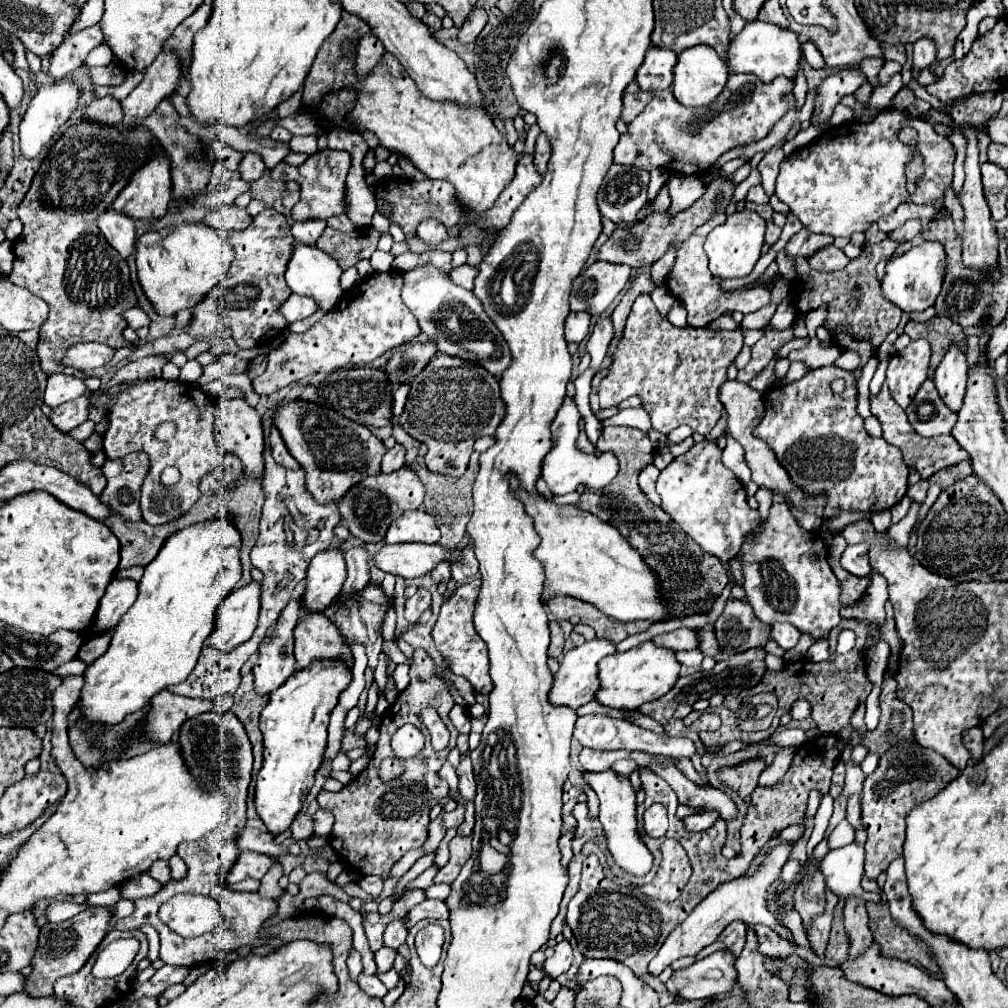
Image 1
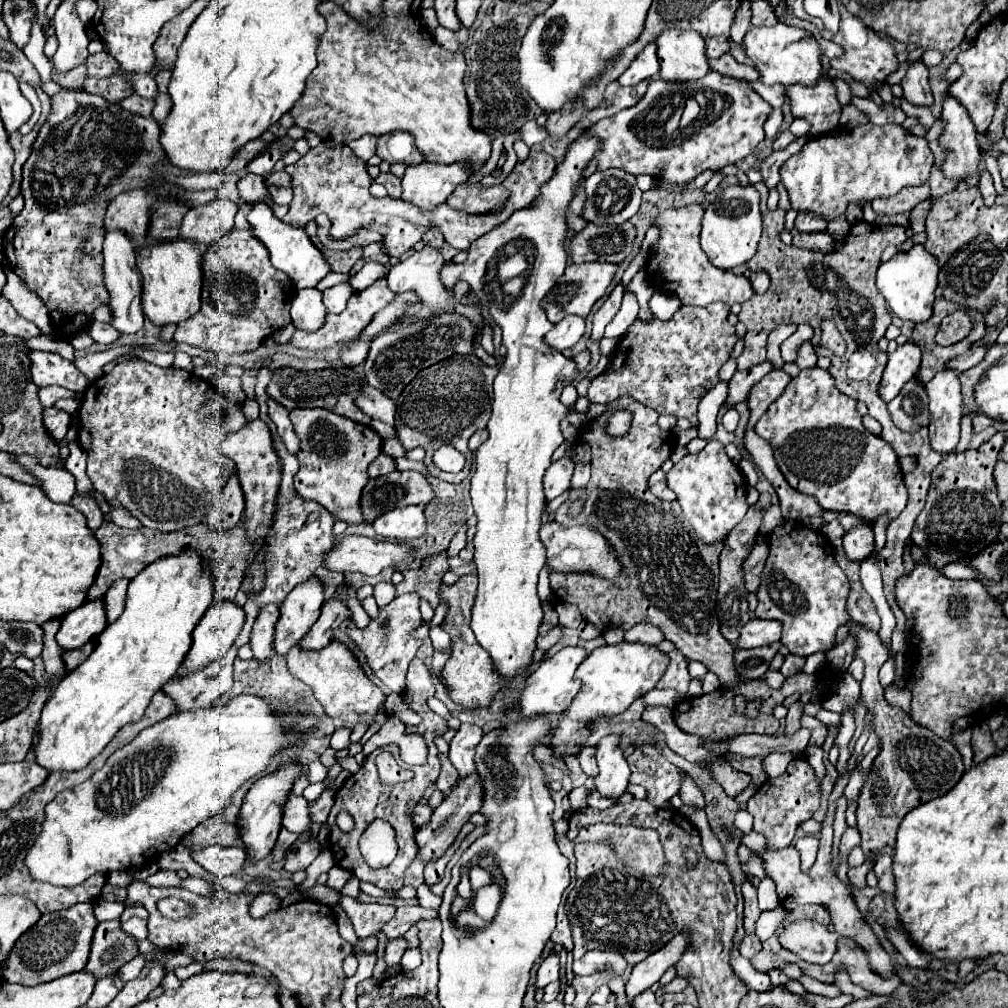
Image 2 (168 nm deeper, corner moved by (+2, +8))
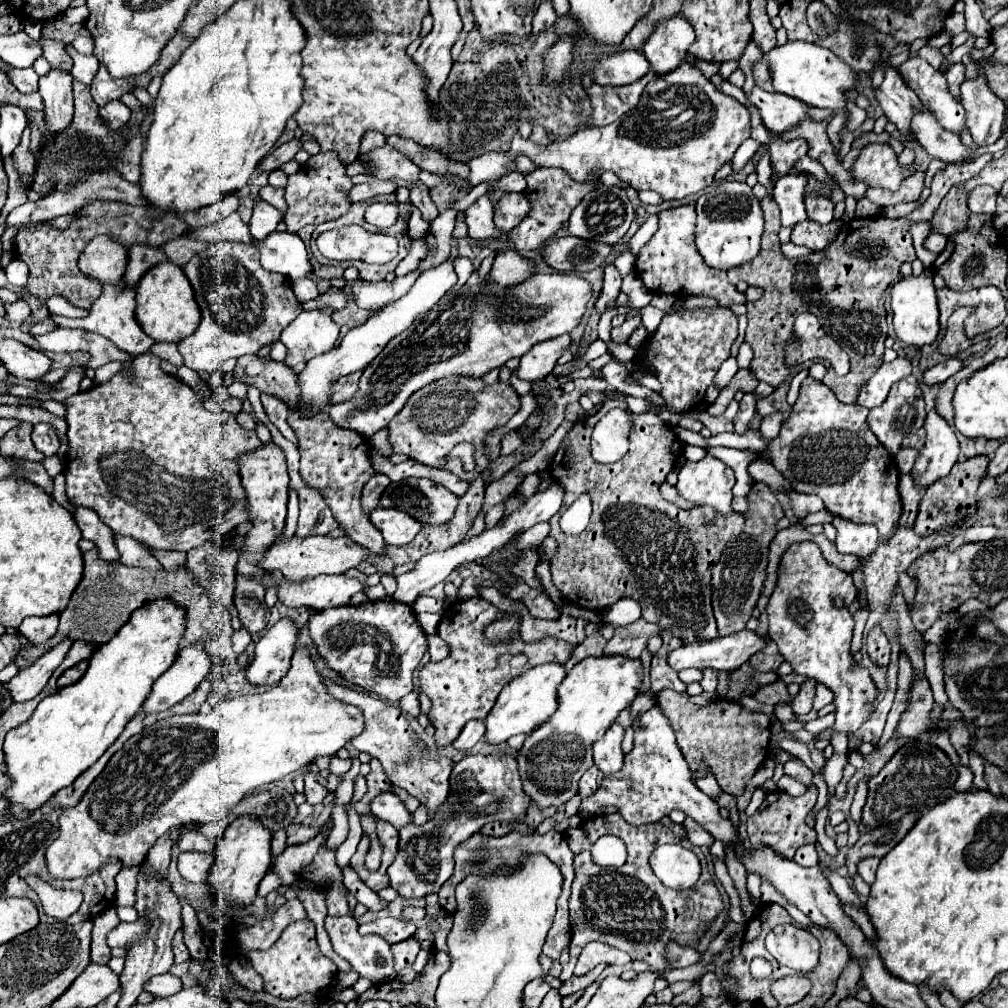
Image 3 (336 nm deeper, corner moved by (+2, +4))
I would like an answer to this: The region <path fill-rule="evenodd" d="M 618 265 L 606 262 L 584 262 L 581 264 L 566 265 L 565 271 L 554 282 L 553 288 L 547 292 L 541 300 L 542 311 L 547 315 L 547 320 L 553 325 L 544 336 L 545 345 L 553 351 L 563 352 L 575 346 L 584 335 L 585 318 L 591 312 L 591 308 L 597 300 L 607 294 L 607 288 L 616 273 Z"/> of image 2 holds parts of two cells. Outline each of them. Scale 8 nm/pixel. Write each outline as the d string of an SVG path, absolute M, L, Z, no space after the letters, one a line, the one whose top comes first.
M584 262L566 265L562 276L559 277L557 282L554 282L553 288L547 292L540 303L549 323L552 325L561 323L561 320L570 315L580 316L585 319L591 312L595 302L607 294L607 288L612 282L617 267L618 265L606 262Z
M570 315L561 320L561 323L553 325L544 336L545 345L553 351L563 352L575 346L584 335L585 319L580 316Z

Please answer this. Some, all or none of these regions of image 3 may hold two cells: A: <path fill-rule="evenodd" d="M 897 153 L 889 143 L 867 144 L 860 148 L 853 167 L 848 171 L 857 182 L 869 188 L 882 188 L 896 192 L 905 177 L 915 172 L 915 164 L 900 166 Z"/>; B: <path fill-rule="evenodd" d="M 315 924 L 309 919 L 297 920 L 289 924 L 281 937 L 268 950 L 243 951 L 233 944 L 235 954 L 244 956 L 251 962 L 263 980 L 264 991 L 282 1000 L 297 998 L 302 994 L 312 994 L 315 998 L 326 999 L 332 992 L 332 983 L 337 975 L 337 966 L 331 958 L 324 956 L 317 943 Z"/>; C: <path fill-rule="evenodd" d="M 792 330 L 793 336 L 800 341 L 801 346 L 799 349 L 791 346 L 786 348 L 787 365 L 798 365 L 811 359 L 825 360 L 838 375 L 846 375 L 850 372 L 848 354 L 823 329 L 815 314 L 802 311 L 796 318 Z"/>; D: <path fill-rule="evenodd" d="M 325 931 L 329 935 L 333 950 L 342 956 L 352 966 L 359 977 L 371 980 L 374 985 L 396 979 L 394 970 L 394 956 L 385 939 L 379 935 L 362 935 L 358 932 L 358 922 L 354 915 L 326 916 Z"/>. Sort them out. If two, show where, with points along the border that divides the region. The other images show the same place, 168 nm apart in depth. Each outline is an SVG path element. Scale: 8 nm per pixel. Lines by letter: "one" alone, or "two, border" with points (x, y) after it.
A: one
B: one
C: one
D: one

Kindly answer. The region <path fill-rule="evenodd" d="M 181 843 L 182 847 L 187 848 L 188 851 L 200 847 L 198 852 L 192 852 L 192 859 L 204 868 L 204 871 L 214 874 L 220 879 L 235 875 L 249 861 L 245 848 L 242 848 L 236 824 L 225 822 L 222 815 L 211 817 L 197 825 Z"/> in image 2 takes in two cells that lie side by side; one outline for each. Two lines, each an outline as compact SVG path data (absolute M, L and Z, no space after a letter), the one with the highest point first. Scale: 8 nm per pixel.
M222 815L209 818L193 828L193 831L181 841L182 847L192 851L195 847L221 845L231 847L242 845L236 824L225 822Z
M242 845L200 847L200 850L192 852L191 856L199 866L204 868L204 871L214 874L220 879L235 875L249 861Z

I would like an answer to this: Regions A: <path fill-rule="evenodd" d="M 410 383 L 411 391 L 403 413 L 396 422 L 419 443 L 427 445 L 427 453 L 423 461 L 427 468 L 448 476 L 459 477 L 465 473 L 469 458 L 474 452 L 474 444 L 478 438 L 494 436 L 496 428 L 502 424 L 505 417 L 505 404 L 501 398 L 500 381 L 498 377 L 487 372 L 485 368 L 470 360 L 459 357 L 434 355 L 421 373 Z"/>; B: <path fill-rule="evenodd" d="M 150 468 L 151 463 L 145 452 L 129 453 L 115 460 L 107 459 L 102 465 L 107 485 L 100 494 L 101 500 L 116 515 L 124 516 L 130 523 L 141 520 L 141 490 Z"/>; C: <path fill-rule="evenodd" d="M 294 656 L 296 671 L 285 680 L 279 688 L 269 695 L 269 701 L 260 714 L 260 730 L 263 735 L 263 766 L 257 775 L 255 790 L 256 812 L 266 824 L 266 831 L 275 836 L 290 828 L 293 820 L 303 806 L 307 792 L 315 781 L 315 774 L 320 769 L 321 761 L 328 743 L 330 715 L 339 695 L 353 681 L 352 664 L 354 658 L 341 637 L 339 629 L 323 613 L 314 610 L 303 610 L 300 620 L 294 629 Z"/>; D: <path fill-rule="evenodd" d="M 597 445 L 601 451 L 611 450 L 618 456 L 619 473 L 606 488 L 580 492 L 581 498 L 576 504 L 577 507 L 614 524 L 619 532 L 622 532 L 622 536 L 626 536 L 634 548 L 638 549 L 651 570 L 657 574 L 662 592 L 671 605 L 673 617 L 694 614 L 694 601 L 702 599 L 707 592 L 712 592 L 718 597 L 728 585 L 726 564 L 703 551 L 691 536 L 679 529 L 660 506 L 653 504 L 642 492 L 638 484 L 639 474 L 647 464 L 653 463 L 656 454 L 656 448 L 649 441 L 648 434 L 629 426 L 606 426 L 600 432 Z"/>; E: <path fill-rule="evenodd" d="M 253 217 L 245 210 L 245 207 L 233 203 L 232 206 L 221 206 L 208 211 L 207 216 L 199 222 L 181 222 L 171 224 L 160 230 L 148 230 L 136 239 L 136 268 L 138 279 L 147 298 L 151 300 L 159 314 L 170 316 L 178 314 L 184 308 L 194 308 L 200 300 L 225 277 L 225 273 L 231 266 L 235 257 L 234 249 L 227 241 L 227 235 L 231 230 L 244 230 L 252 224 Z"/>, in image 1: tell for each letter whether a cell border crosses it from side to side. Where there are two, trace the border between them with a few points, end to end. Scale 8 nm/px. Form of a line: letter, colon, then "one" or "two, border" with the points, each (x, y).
A: one
B: one
C: two, border (351, 667), (341, 658), (326, 658), (314, 659), (304, 667), (296, 670)
D: one
E: two, border (202, 221), (215, 227), (226, 236)

